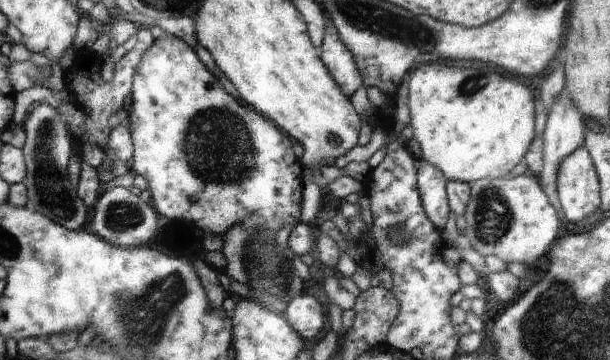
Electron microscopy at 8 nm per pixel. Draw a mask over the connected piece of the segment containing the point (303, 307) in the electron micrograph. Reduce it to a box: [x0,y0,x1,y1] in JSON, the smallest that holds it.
[283,291,324,341]

